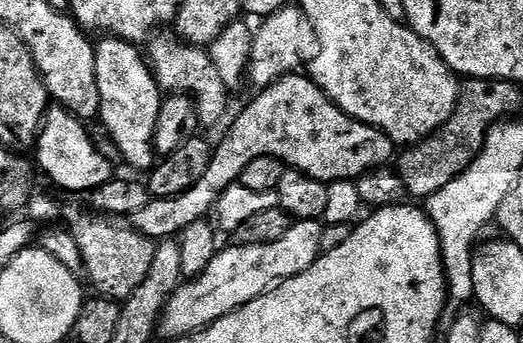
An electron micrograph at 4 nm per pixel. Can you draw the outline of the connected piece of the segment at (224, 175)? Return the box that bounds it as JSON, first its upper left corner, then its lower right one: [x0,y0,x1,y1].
[131,71,395,243]

